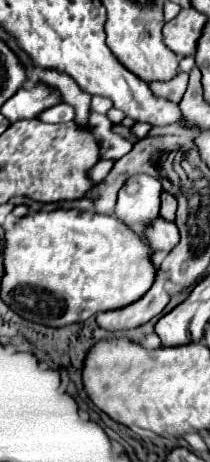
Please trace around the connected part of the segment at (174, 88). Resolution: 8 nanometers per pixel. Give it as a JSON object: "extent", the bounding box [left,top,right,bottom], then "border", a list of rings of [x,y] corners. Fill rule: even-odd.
{"extent":[150,73,188,103],"border":[[[178,73],[178,77],[174,77],[168,83],[152,83],[150,89],[152,89],[152,93],[156,93],[156,97],[164,97],[174,103],[180,103],[180,99],[186,91],[186,85],[188,85],[188,73]]]}

